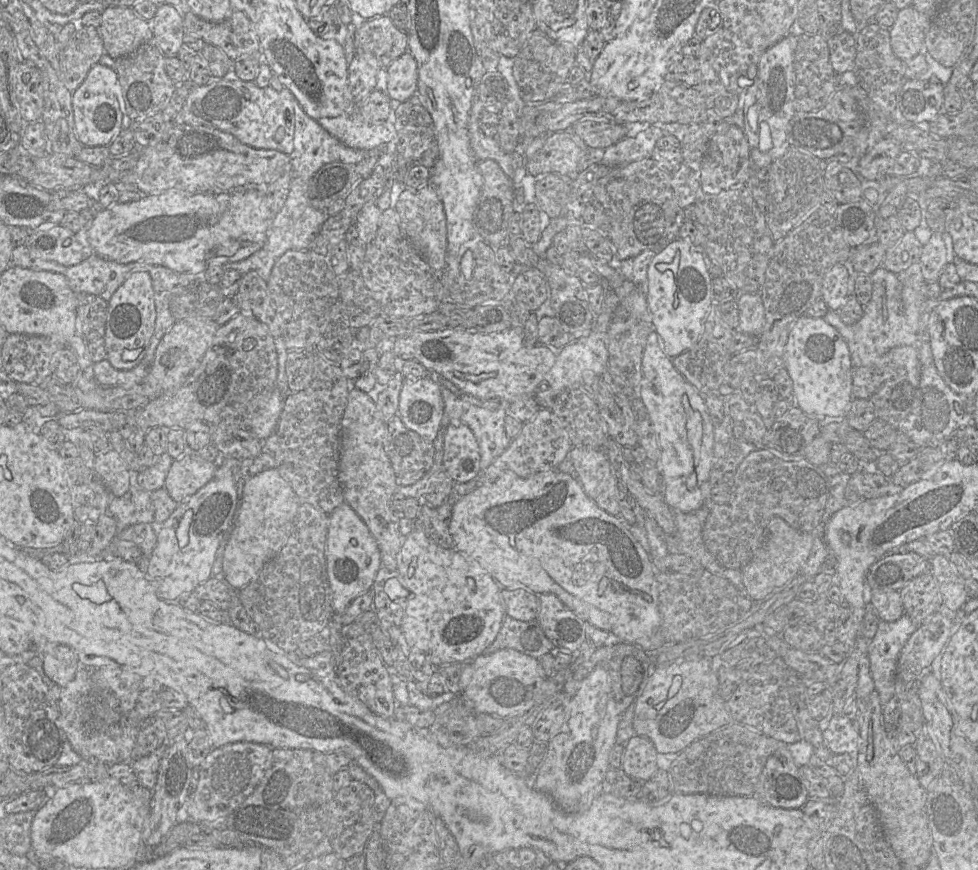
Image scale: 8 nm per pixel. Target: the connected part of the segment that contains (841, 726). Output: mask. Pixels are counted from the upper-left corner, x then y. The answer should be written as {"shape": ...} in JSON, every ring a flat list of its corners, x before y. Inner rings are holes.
{"shape":[[843,714,833,715,825,723,819,724,823,740,832,754,848,753,855,759,859,735,847,717]]}

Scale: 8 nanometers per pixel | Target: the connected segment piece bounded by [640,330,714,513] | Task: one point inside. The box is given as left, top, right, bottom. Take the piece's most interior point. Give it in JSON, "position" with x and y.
{"position":[684,429]}

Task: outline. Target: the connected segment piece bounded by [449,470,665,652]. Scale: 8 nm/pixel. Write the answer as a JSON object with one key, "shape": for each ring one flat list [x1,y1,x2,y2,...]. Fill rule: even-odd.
{"shape":[[558,470,543,471,529,477,520,477,513,472,506,472,495,481,484,483,469,494,461,496,453,506,449,529,455,549,490,574,502,588,522,588,535,594,555,594,585,622,612,633,622,642,637,645,645,652,655,652,665,644,662,641,658,585,650,553,643,548,629,530,629,526,619,516,609,514,586,494,576,476]]}

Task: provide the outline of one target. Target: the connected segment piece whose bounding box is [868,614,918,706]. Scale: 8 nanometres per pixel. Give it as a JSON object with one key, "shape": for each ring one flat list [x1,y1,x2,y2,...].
{"shape":[[907,614,894,622,880,620,876,634,869,642,872,680,882,706,895,694,898,658,917,626]]}

